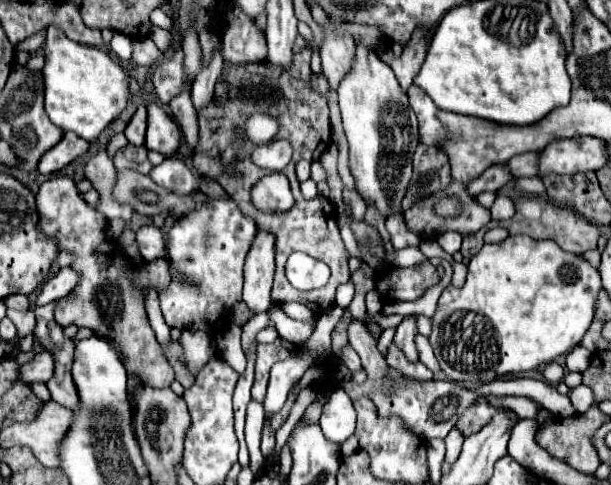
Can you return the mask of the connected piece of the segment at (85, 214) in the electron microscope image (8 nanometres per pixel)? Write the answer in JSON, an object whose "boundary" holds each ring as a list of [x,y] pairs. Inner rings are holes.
{"boundary":[[[53,177],[45,181],[39,187],[35,199],[39,213],[39,233],[55,239],[59,251],[71,253],[71,269],[81,275],[73,291],[55,301],[55,321],[61,327],[77,325],[79,329],[91,329],[91,333],[101,335],[119,349],[121,361],[129,373],[137,375],[151,387],[169,387],[175,379],[173,369],[163,357],[155,333],[149,325],[143,307],[143,291],[141,287],[133,285],[135,267],[131,265],[127,253],[121,251],[121,245],[107,237],[105,215],[85,203],[71,177]]]}

